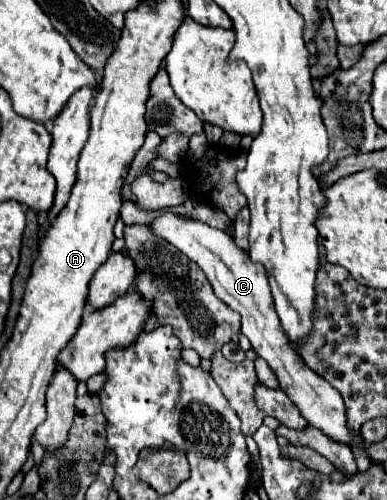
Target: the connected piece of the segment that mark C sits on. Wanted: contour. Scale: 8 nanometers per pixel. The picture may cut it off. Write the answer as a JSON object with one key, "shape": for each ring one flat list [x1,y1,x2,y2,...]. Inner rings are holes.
{"shape":[[162,213,156,215,148,223,148,227,156,237,166,239,186,257,190,257,212,283,216,297,242,315,242,333,250,339,252,349,270,365,270,369,280,381,282,391,298,407,300,415,312,427,324,431,336,441,350,445,354,433,346,429,346,409,342,405,340,393,328,381,324,381,320,375,308,369,304,361,300,361,300,357,296,357,296,353,288,349,288,337,280,333,280,321,276,317,276,309,272,309,272,293,268,289,264,267,260,263,254,263,248,257,248,253,232,241,228,233,214,229,202,221,190,221,174,213]]}

